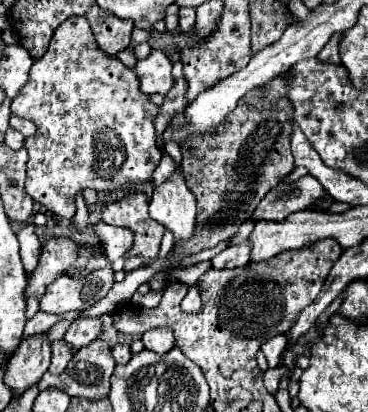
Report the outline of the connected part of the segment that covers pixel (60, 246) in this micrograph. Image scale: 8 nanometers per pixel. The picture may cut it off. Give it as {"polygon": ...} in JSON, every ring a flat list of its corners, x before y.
{"polygon":[[43,237,43,251,37,269,29,275,27,297,41,299,47,285,55,281,79,257,79,247,67,237]]}

